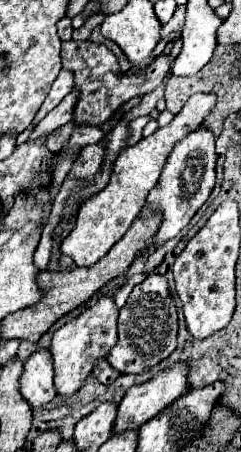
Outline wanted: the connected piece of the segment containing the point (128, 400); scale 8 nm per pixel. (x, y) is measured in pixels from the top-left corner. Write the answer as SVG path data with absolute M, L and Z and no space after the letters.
M177 362L177 364L161 370L151 380L147 380L143 384L137 384L137 386L131 386L127 390L127 394L123 396L121 404L119 404L119 412L117 412L117 418L115 418L113 432L123 432L127 428L139 428L149 418L157 416L173 400L177 400L179 396L183 396L187 390L189 390L189 382L187 382L187 364L185 362Z

